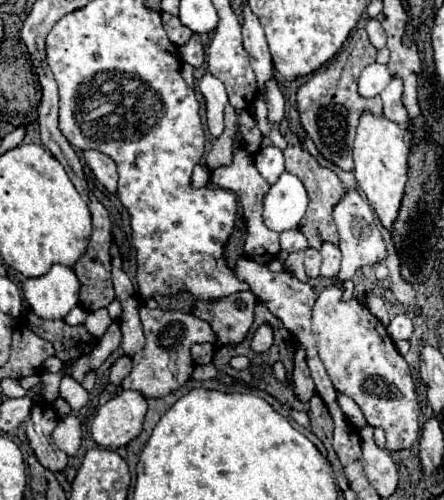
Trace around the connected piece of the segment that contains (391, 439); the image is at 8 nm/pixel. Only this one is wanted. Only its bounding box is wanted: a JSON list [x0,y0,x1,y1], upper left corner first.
[313,285,421,451]

